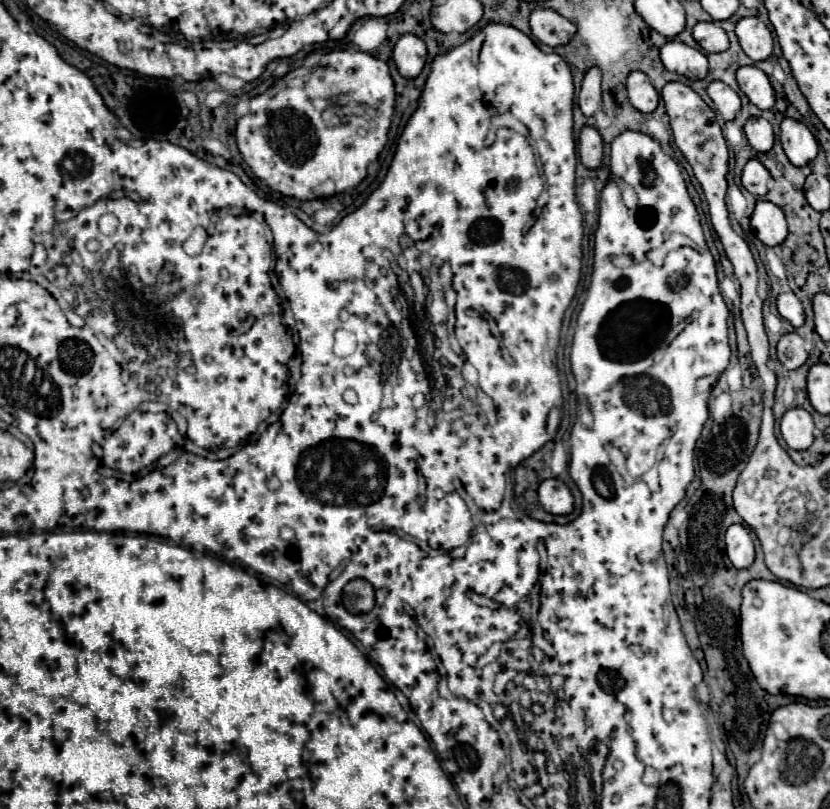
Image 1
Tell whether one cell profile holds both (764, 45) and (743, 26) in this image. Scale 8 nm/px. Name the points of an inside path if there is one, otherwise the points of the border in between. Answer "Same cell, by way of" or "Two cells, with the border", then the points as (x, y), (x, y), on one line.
Same cell, by way of (753, 37)

